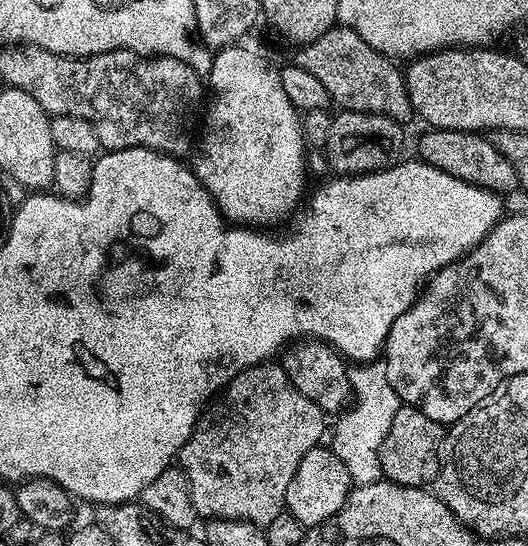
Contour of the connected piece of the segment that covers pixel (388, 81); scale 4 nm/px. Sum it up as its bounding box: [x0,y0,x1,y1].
[296,27,415,123]

